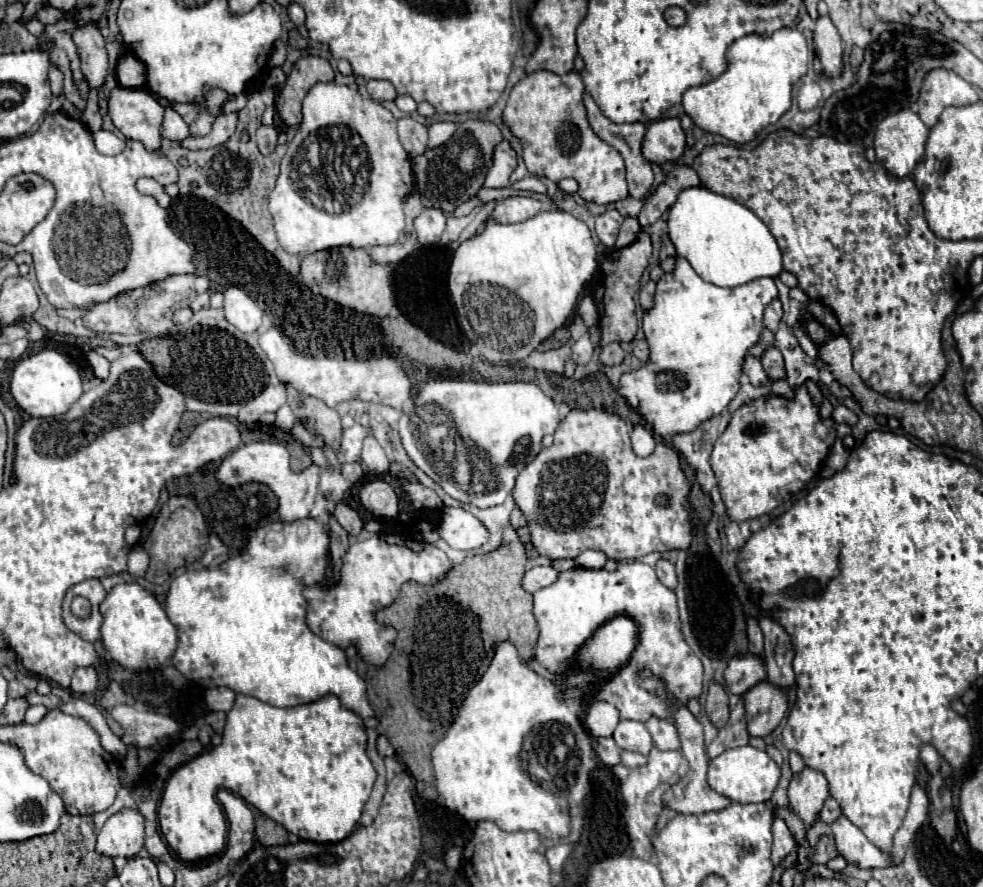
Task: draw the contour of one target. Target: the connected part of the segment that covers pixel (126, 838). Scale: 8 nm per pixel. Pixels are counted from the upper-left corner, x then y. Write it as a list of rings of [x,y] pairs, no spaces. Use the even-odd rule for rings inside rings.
[[[123,808],[113,814],[97,836],[97,852],[105,856],[133,858],[145,842],[145,818],[141,812]]]

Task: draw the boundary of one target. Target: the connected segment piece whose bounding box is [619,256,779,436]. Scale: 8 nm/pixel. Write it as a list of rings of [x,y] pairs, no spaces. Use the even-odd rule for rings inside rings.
[[[677,256],[675,270],[663,274],[657,282],[653,308],[643,316],[643,332],[651,350],[649,362],[631,374],[623,374],[619,380],[619,392],[637,408],[647,424],[653,426],[659,436],[673,436],[677,432],[691,432],[707,418],[721,414],[733,396],[739,392],[739,378],[743,374],[743,362],[751,346],[761,340],[763,312],[779,298],[773,280],[753,280],[737,288],[719,288],[701,280],[691,264]]]

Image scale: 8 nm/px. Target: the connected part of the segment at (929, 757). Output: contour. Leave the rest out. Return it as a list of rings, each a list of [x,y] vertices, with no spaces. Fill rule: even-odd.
[[[923,744],[921,746],[921,760],[927,766],[927,770],[933,774],[939,770],[939,754],[931,744]]]

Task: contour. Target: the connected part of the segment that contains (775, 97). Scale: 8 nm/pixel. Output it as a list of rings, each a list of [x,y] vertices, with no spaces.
[[[781,28],[771,36],[749,34],[729,46],[727,70],[717,80],[689,88],[681,104],[701,130],[745,144],[753,140],[761,128],[775,124],[791,108],[793,84],[805,76],[807,68],[809,48],[805,36],[797,28]]]

